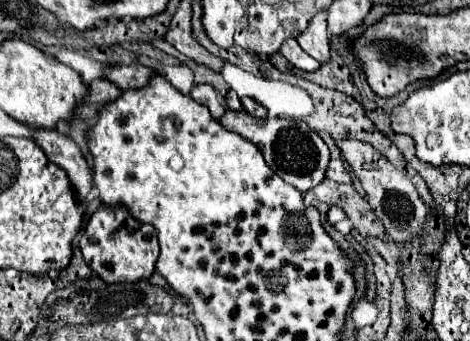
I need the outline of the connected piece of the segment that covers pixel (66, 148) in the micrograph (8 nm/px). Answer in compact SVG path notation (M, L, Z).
M33 128L33 140L43 148L43 152L53 164L59 164L59 168L67 172L79 198L85 200L85 194L89 194L93 186L93 176L79 146L69 136L57 130L43 128Z

